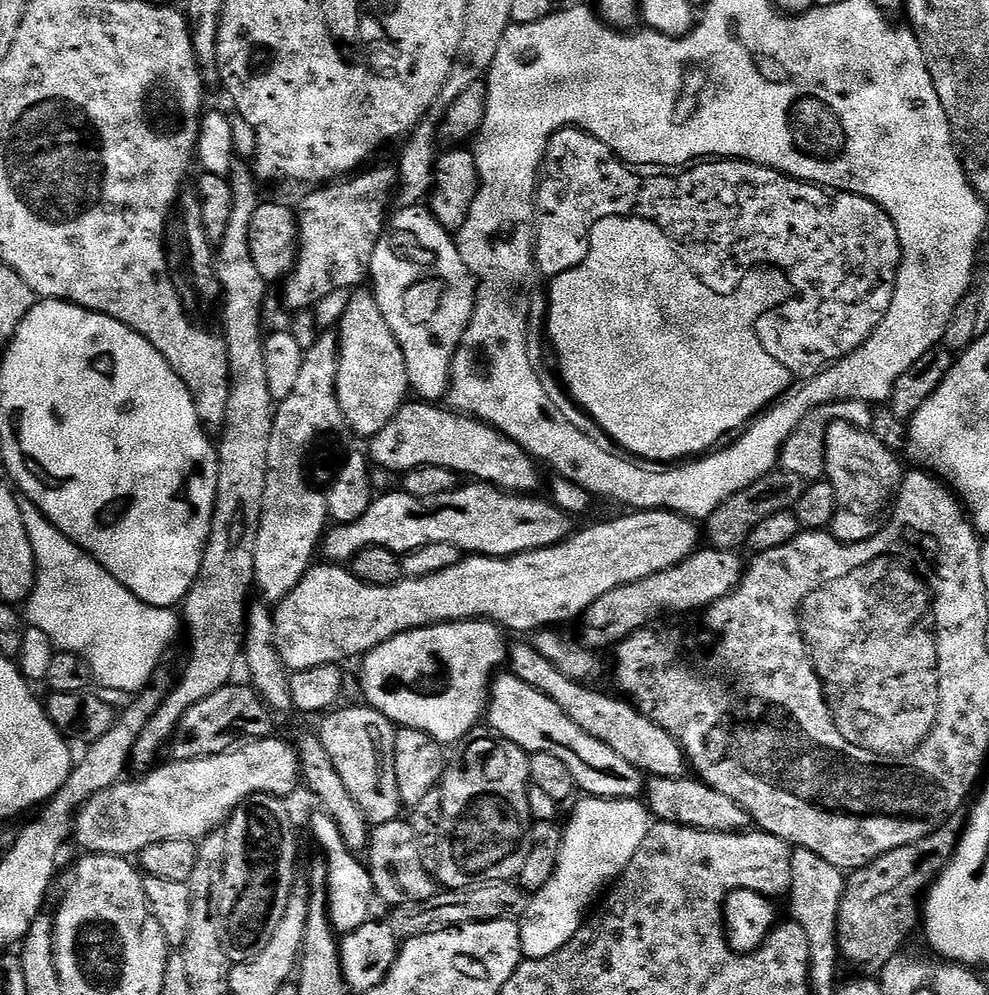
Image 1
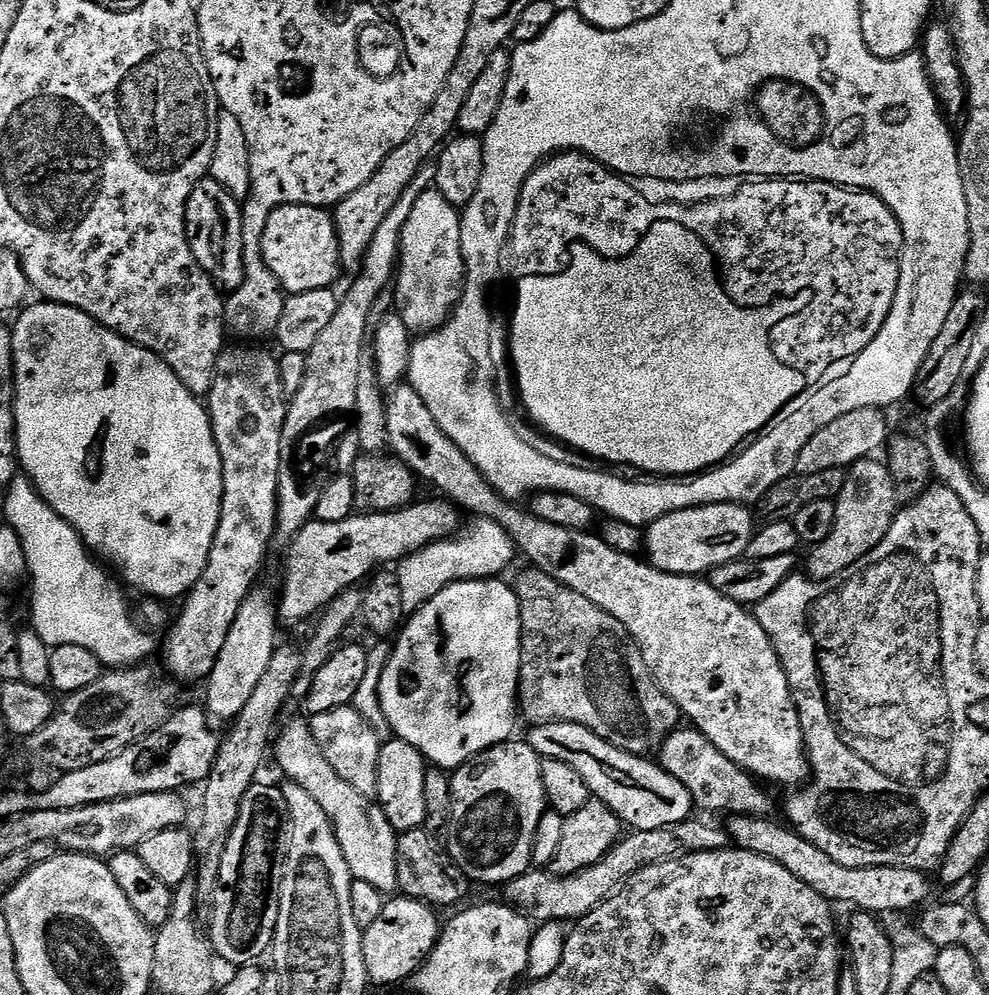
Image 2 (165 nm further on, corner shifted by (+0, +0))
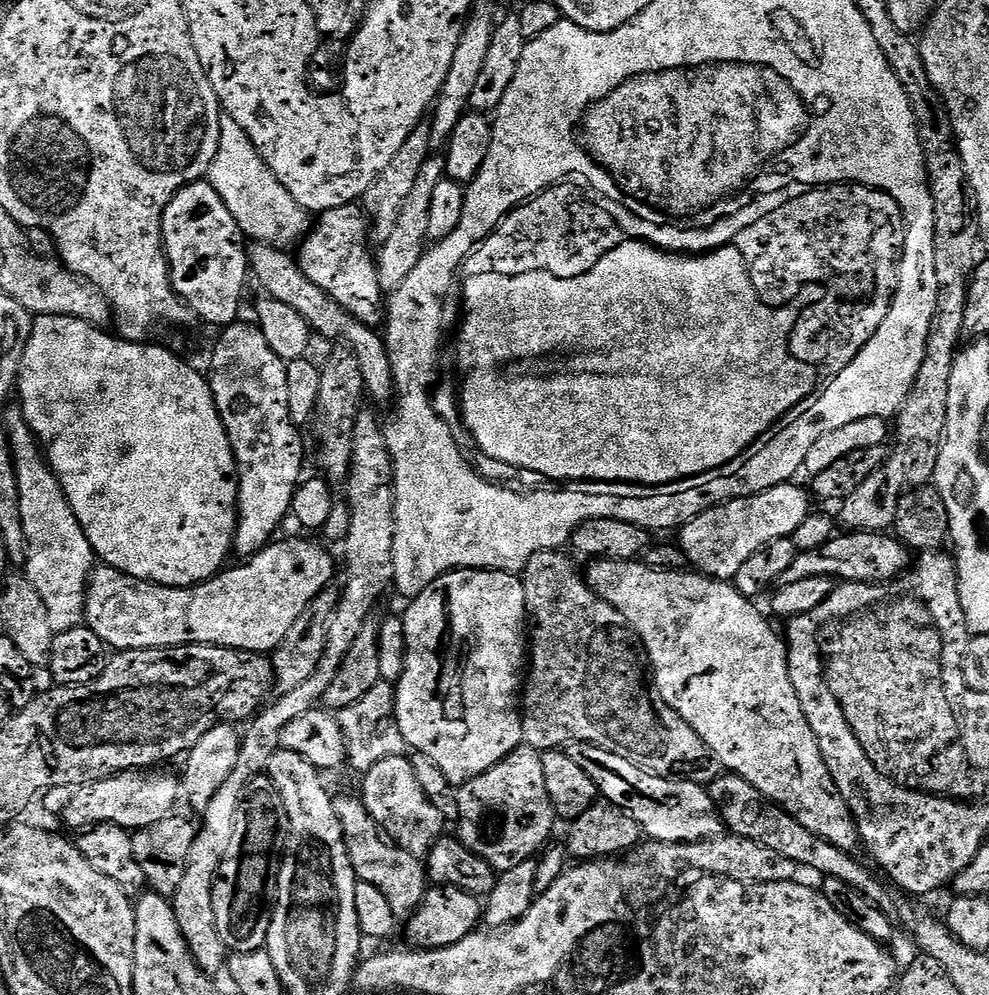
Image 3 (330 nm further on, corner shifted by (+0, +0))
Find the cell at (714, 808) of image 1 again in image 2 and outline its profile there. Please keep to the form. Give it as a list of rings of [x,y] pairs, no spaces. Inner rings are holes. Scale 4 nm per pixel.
[[[728,816],[726,822],[729,841],[735,847],[786,866],[786,870],[790,870],[794,878],[802,878],[802,882],[806,882],[810,890],[818,890],[818,894],[822,894],[822,898],[826,898],[833,905],[853,904],[853,909],[871,914],[908,912],[911,908],[919,909],[925,903],[923,900],[932,892],[927,871],[902,866],[842,866],[842,862],[834,862],[830,854],[818,850],[814,842],[806,842],[806,838],[793,832],[787,823],[779,824],[776,818]]]

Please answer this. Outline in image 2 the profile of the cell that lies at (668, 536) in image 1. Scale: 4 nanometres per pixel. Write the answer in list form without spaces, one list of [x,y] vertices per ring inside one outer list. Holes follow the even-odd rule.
[[[707,504],[666,514],[647,525],[644,538],[647,563],[681,578],[700,578],[726,562],[741,559],[758,527],[757,521],[752,521],[751,511],[751,507],[742,504]]]

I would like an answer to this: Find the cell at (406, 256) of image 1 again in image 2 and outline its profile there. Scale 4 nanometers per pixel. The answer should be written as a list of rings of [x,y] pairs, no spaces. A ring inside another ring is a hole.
[[[429,190],[414,202],[410,219],[402,226],[400,260],[394,277],[394,304],[413,334],[432,334],[448,323],[466,289],[462,254],[461,213],[442,194]]]

